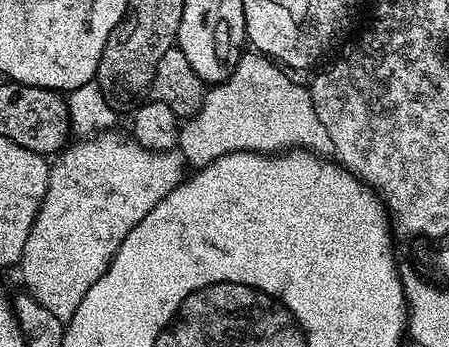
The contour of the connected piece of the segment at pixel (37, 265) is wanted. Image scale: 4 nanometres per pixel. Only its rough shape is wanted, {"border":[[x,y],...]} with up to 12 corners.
{"border":[[100,132],[52,163],[24,289],[64,323],[187,177]]}

